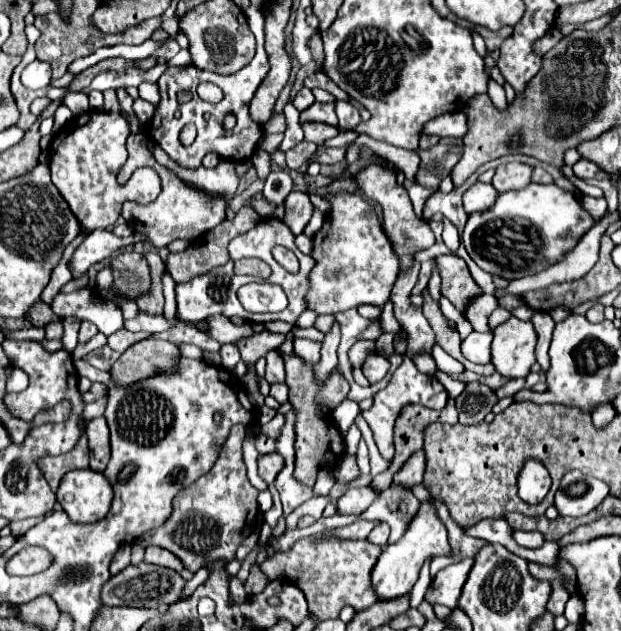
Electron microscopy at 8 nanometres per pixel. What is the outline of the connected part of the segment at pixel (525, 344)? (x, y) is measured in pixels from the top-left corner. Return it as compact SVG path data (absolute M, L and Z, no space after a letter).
M510 318L494 328L492 364L506 378L520 378L530 372L536 362L536 330L532 322Z

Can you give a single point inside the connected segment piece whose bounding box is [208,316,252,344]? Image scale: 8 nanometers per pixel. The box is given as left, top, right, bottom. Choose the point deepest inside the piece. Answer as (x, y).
(221, 329)

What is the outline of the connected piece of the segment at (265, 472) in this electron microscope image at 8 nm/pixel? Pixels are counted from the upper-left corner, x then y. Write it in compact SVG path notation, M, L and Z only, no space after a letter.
M272 452L272 454L264 454L264 456L258 456L258 474L264 482L274 482L276 474L282 470L284 466L284 458L278 454L278 452Z

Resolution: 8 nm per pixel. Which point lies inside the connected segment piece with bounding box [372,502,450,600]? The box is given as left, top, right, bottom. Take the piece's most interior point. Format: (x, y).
(396, 571)

